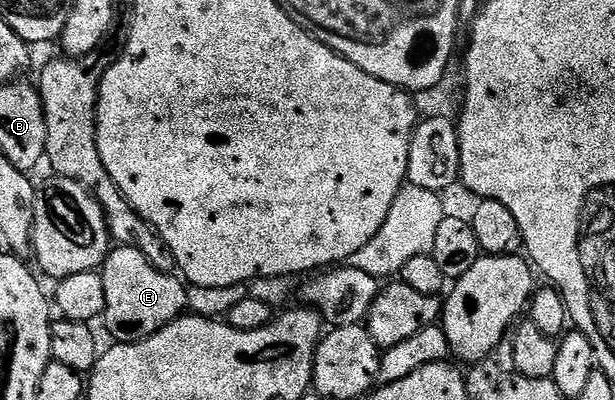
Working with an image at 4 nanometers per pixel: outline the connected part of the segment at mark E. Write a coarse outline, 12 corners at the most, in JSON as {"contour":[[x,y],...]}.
{"contour":[[141,250],[103,261],[112,341],[148,340],[184,315],[188,285]]}

